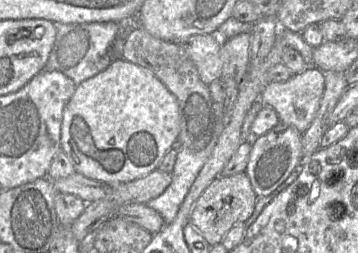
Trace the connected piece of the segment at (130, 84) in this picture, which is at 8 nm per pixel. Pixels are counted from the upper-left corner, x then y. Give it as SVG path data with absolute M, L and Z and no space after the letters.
M116 57L110 65L97 75L77 84L72 97L69 99L63 110L61 125L61 150L67 155L75 172L83 176L101 181L106 184L122 184L144 177L156 170L165 154L177 144L180 131L179 105L176 97L167 87L148 69L135 63L129 62L121 57Z

